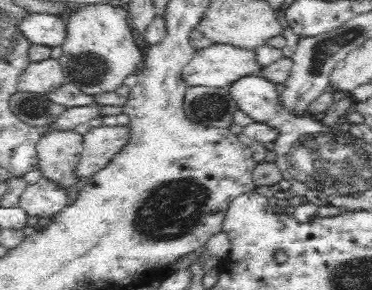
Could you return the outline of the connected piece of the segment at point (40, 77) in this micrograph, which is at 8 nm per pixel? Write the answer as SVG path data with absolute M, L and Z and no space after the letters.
M48 58L31 62L20 75L18 91L44 94L56 90L64 84L63 70L59 59Z

